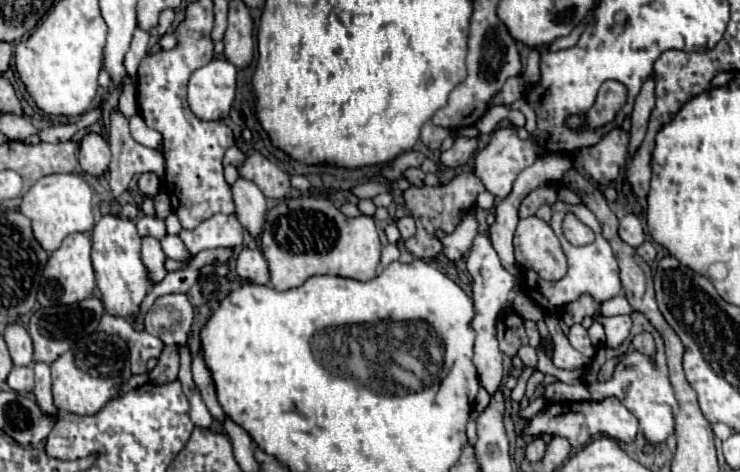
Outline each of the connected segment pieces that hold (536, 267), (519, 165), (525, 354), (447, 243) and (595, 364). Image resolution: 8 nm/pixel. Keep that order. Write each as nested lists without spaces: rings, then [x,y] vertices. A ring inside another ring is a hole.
[[[538,217],[520,219],[514,233],[514,255],[520,267],[536,271],[546,281],[566,275],[566,257],[552,227]]]
[[[498,127],[498,131],[492,133],[490,143],[476,153],[476,163],[474,163],[474,175],[484,183],[484,187],[496,195],[496,197],[506,197],[512,191],[512,183],[516,181],[518,173],[530,167],[536,161],[536,145],[530,141],[518,139],[514,127]]]
[[[522,345],[522,347],[518,349],[518,353],[516,353],[516,355],[522,359],[522,363],[524,363],[526,367],[536,367],[538,355],[536,355],[536,351],[534,351],[530,345]]]
[[[474,209],[462,219],[462,223],[456,227],[454,233],[444,233],[438,229],[434,235],[442,243],[442,253],[450,261],[460,261],[470,251],[472,241],[478,235],[478,223],[476,223]]]
[[[632,313],[632,321],[634,321],[634,327],[632,327],[632,333],[630,333],[630,339],[636,335],[636,333],[642,333],[642,331],[650,331],[654,335],[654,341],[658,345],[658,353],[656,353],[656,359],[650,361],[646,355],[638,353],[638,351],[632,351],[628,353],[628,345],[630,345],[630,339],[622,345],[622,349],[608,349],[608,347],[600,347],[596,351],[596,357],[592,359],[592,363],[586,367],[586,373],[584,373],[584,383],[588,387],[588,391],[592,393],[592,399],[594,401],[602,401],[610,395],[618,397],[620,401],[626,403],[626,407],[630,409],[630,413],[638,419],[640,423],[640,429],[644,433],[644,437],[650,441],[650,443],[662,443],[668,439],[668,435],[674,433],[674,413],[678,409],[678,403],[676,403],[676,397],[674,397],[674,391],[672,391],[672,385],[670,385],[670,379],[668,379],[668,367],[666,367],[666,355],[664,355],[664,343],[662,343],[662,337],[658,335],[658,331],[646,321],[646,317],[642,317],[642,313]],[[628,353],[628,355],[626,355]],[[620,355],[626,355],[624,361],[620,361],[614,369],[614,375],[610,381],[606,383],[598,383],[596,381],[596,373],[598,373],[598,367],[608,361],[608,359],[616,359]]]

